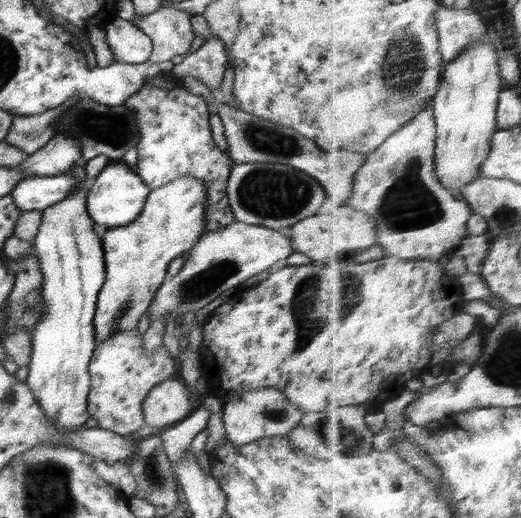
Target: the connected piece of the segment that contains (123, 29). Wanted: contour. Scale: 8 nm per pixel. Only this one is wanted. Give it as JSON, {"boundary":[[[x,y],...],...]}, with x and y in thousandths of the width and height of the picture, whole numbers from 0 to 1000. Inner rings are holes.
{"boundary":[[[226,31],[200,48],[203,81],[217,104],[217,118],[271,124],[286,114],[294,81],[250,37]]]}

